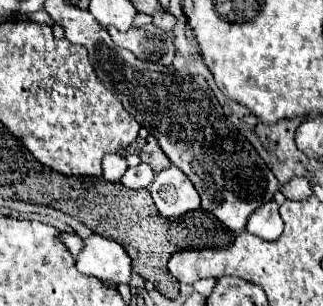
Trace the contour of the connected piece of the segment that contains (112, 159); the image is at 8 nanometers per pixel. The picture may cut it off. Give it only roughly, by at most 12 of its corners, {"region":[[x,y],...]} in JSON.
{"region":[[106,154],[102,160],[104,178],[118,182],[126,172],[120,154]]}

